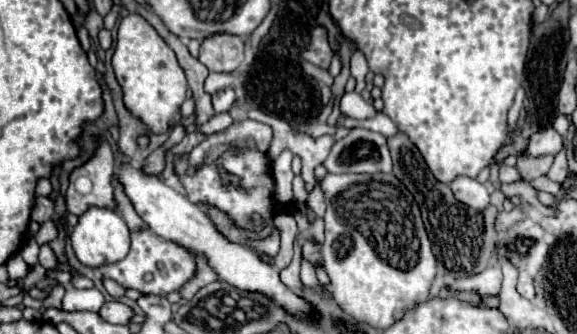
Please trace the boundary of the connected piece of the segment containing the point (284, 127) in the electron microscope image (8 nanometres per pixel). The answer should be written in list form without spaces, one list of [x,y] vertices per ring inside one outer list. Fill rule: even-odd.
[[[249,110],[247,116],[253,120],[261,120],[273,128],[274,139],[267,152],[272,160],[285,149],[291,150],[293,154],[297,154],[303,160],[301,176],[307,182],[307,190],[313,190],[313,184],[315,184],[313,170],[315,170],[315,166],[323,164],[323,160],[327,158],[327,154],[335,142],[333,136],[325,134],[319,138],[311,138],[311,136],[303,134],[301,130],[293,128],[289,122],[275,118],[275,116],[267,116],[261,110]]]

